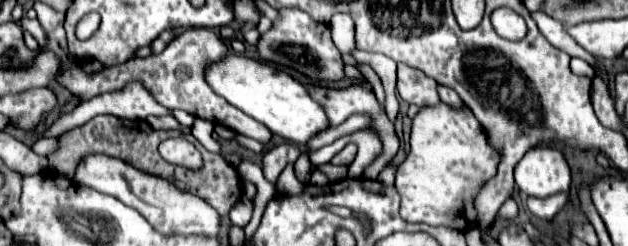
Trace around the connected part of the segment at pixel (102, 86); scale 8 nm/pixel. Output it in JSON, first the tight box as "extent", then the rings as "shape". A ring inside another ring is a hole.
{"extent":[58,28,270,144],"shape":[[[190,28],[190,30],[180,32],[164,48],[164,52],[160,52],[158,56],[136,58],[136,60],[124,62],[120,66],[104,68],[102,72],[96,72],[92,76],[84,74],[84,70],[80,66],[72,66],[68,72],[64,72],[58,78],[58,82],[64,88],[68,88],[72,94],[78,94],[82,100],[88,100],[88,98],[104,94],[104,92],[120,90],[132,80],[140,80],[150,90],[150,94],[156,98],[156,102],[160,102],[168,110],[176,110],[176,108],[186,110],[188,114],[192,114],[196,118],[210,120],[212,124],[226,126],[226,128],[230,128],[230,130],[234,130],[242,136],[248,136],[248,138],[254,138],[254,140],[266,144],[270,140],[270,130],[264,124],[260,124],[254,118],[240,112],[238,108],[234,108],[232,104],[228,104],[218,94],[214,94],[212,88],[206,84],[206,80],[204,80],[206,64],[210,64],[210,62],[214,62],[216,58],[222,58],[222,56],[226,56],[226,44],[214,30],[210,30],[210,28]]]}

